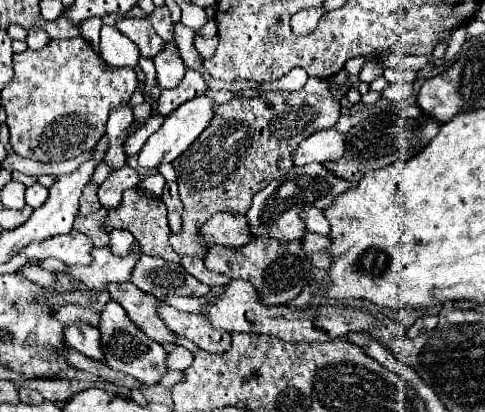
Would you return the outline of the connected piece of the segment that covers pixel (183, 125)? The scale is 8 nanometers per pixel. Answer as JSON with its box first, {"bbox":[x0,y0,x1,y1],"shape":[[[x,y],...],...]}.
{"bbox":[137,95,213,167],"shape":[[[205,95],[193,97],[185,105],[179,105],[173,113],[169,113],[169,117],[165,117],[163,127],[157,133],[153,133],[143,145],[143,149],[139,151],[139,157],[137,157],[139,167],[159,167],[161,163],[173,163],[201,135],[205,125],[209,125],[211,117],[213,117],[213,101]]]}

